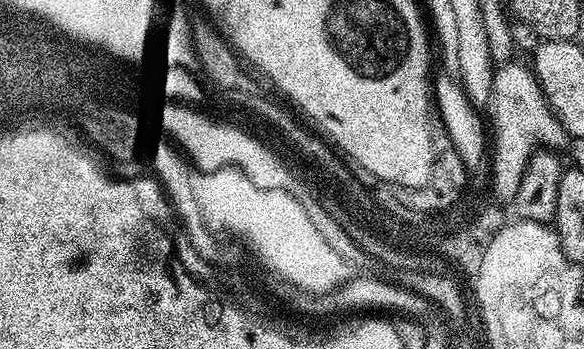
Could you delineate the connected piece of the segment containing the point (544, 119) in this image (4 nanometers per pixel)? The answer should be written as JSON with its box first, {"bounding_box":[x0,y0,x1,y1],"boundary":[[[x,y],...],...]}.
{"bounding_box":[487,64,567,202],"boundary":[[[517,64],[502,65],[494,72],[487,106],[487,125],[491,130],[491,165],[493,161],[494,171],[492,192],[502,202],[512,202],[519,191],[517,180],[524,175],[527,163],[539,147],[557,151],[567,141],[565,129],[553,114],[553,108],[549,106],[537,81],[537,74],[528,64]]]}

